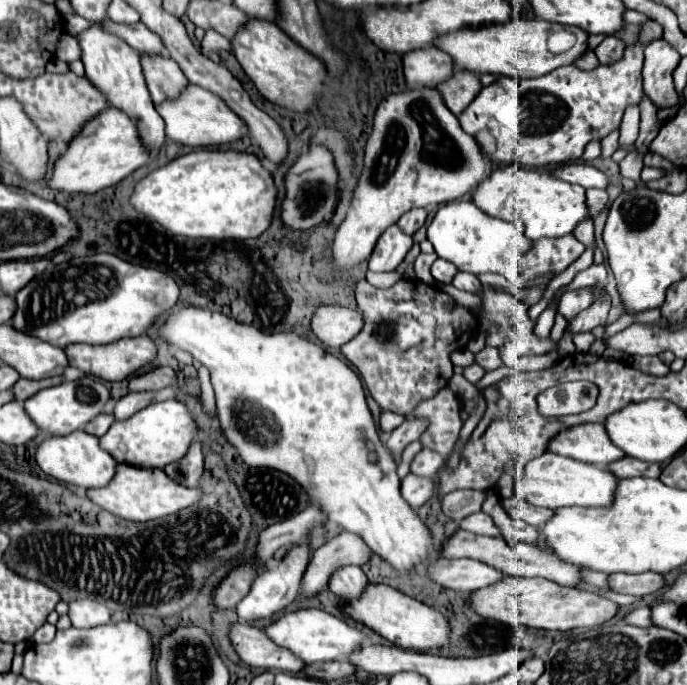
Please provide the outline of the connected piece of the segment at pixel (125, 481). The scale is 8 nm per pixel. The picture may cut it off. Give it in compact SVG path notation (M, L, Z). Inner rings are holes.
M117 464L117 472L107 488L91 488L87 496L101 508L133 522L147 522L153 518L161 518L167 514L175 514L183 508L195 504L201 496L197 488L181 488L181 484L173 482L163 470L159 468L133 468L129 464Z

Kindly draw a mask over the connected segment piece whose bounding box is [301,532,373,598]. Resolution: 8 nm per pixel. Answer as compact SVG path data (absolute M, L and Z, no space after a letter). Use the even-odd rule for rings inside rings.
M341 532L333 536L321 548L315 550L307 566L307 572L303 576L303 588L301 588L303 598L309 598L311 594L323 590L337 566L345 566L345 564L363 566L371 560L371 556L373 550L361 540L361 536L353 532Z

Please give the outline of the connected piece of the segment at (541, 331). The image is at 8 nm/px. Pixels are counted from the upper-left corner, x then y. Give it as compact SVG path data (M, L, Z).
M549 304L543 312L541 312L541 316L537 318L537 324L535 324L535 332L537 332L537 336L539 338L547 338L549 336L549 332L551 332L551 326L553 326L553 320L555 320L555 308Z

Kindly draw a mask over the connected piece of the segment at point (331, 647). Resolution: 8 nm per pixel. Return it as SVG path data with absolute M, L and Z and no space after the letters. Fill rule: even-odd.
M297 608L295 612L283 612L277 620L273 620L269 626L265 626L263 632L277 646L287 648L289 652L297 654L297 658L301 658L307 664L345 658L355 648L359 648L363 642L361 630L357 630L355 626L347 624L345 620L341 620L333 614L327 614L323 610L317 610L317 608Z

